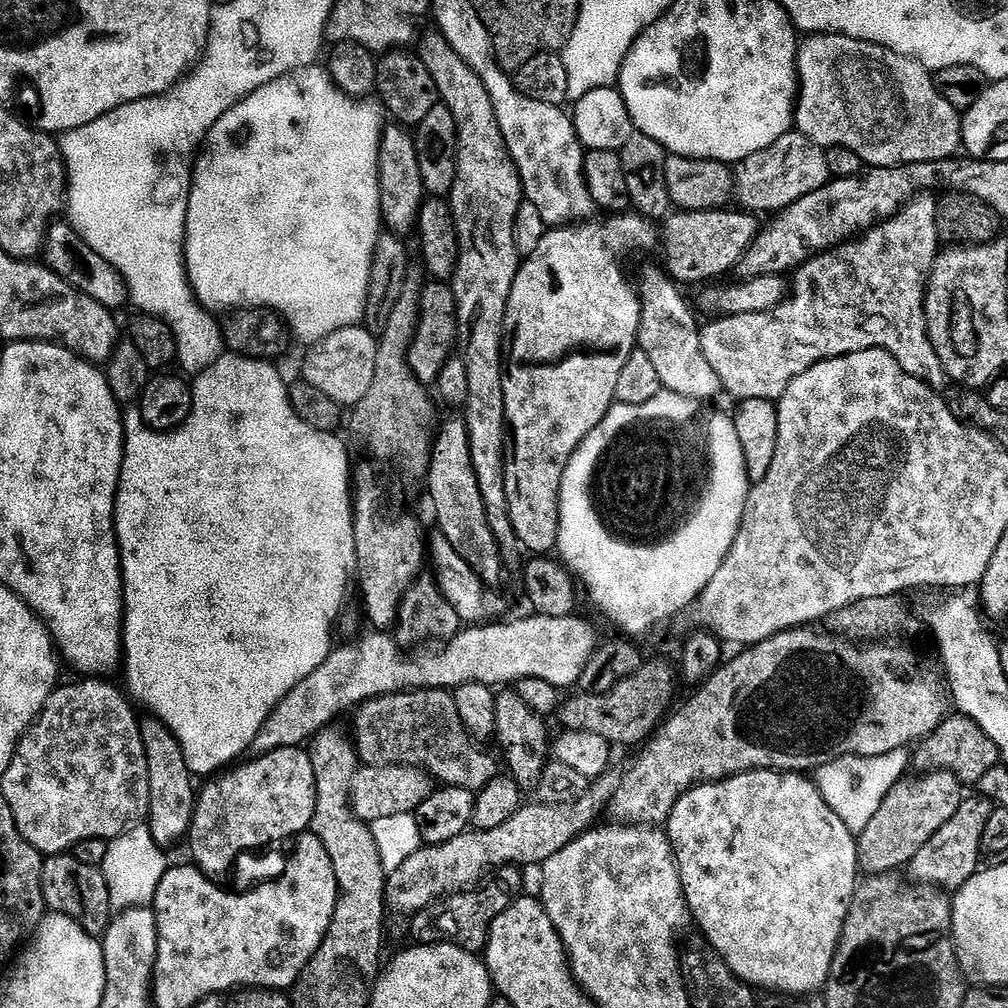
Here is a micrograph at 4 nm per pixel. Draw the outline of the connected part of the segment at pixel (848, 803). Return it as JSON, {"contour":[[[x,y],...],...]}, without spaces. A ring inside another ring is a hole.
{"contour":[[[891,755],[886,756],[844,756],[831,764],[815,769],[814,783],[822,798],[842,818],[842,822],[853,834],[859,834],[870,826],[870,818],[878,814],[878,806],[888,797],[888,792],[905,775],[904,768],[895,764]]]}

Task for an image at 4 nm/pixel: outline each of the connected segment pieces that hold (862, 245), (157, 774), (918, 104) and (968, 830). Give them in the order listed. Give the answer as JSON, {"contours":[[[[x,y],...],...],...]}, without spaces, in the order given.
{"contours":[[[[928,192],[919,193],[908,201],[904,207],[899,210],[891,219],[881,221],[875,227],[868,229],[855,242],[845,242],[838,248],[833,248],[831,252],[826,252],[818,256],[812,257],[811,261],[799,269],[800,285],[796,288],[796,297],[785,299],[776,308],[771,308],[768,312],[755,312],[754,314],[738,314],[737,316],[721,315],[720,320],[716,320],[713,324],[708,324],[699,329],[700,349],[704,355],[705,362],[710,366],[710,370],[721,374],[732,372],[732,381],[727,381],[726,388],[732,392],[737,392],[737,397],[750,399],[768,399],[770,401],[779,401],[780,396],[786,390],[786,386],[790,386],[790,382],[794,378],[798,378],[798,374],[802,374],[806,370],[810,370],[810,366],[814,366],[823,360],[829,360],[835,356],[845,356],[846,353],[857,353],[858,350],[884,348],[892,353],[910,375],[918,377],[926,381],[932,388],[940,390],[943,385],[947,385],[947,372],[938,358],[937,351],[934,350],[933,343],[930,342],[928,334],[928,323],[925,316],[925,294],[927,292],[928,279],[932,274],[933,266],[936,264],[936,258],[940,253],[940,241],[937,234],[936,214],[938,208],[937,199],[931,197]]],[[[159,718],[145,719],[140,725],[140,733],[148,759],[150,782],[146,825],[158,847],[168,850],[171,844],[176,844],[179,840],[181,843],[187,837],[188,828],[192,825],[192,814],[196,810],[198,799],[197,789],[192,789],[194,774],[188,768],[178,738],[174,738],[174,734]]],[[[812,34],[799,41],[796,49],[796,75],[798,77],[798,99],[796,101],[796,115],[794,117],[795,131],[800,132],[810,142],[825,150],[833,148],[848,148],[868,168],[896,168],[899,164],[934,164],[942,160],[951,160],[957,155],[960,143],[965,143],[966,132],[960,129],[961,113],[957,112],[946,98],[936,88],[933,73],[920,65],[917,60],[906,58],[886,46],[878,46],[874,42],[855,40],[849,36],[839,34]]],[[[961,799],[958,810],[954,810],[954,818],[950,818],[950,822],[946,822],[946,826],[942,826],[942,830],[938,830],[938,834],[934,834],[934,838],[930,838],[922,850],[918,850],[910,865],[910,871],[918,879],[915,881],[941,890],[958,890],[971,876],[976,875],[981,867],[983,831],[994,809],[991,799],[979,799]]]]}

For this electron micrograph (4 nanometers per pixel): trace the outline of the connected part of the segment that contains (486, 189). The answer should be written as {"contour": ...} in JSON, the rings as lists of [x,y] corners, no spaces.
{"contour":[[[431,30],[425,34],[424,37],[419,37],[420,49],[418,55],[421,62],[426,66],[426,70],[430,70],[430,78],[434,78],[434,86],[440,95],[440,103],[445,104],[450,110],[450,114],[454,114],[454,126],[456,127],[456,181],[452,187],[452,194],[450,197],[450,207],[452,222],[455,225],[457,241],[460,243],[460,256],[457,258],[456,272],[453,273],[450,279],[452,289],[454,290],[454,298],[456,299],[456,308],[480,308],[476,314],[476,320],[472,322],[472,326],[460,326],[460,330],[470,330],[470,342],[472,342],[472,332],[476,328],[476,336],[478,338],[494,338],[498,334],[498,338],[504,338],[504,320],[506,318],[506,306],[510,298],[510,290],[514,286],[514,278],[518,274],[520,265],[522,263],[522,252],[516,249],[516,215],[520,212],[520,202],[522,204],[522,197],[524,196],[523,186],[520,184],[519,170],[512,161],[511,155],[507,150],[506,142],[503,141],[502,130],[499,129],[498,118],[495,117],[494,106],[491,105],[490,96],[486,92],[482,82],[476,76],[474,70],[470,68],[455,53],[451,48],[450,42],[446,40],[436,30]]]}

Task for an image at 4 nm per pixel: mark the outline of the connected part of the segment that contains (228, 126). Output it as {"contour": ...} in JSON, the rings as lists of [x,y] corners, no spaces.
{"contour":[[[324,66],[287,72],[282,78],[254,90],[254,94],[235,104],[229,110],[228,116],[220,120],[220,128],[212,132],[212,144],[208,144],[210,158],[200,160],[200,172],[196,172],[196,192],[192,192],[191,216],[184,231],[184,267],[188,269],[188,280],[192,283],[192,291],[196,293],[199,304],[212,314],[238,308],[271,310],[287,325],[291,335],[295,339],[297,336],[304,346],[317,344],[319,340],[324,340],[343,328],[357,327],[364,320],[371,262],[376,240],[382,233],[378,154],[380,136],[385,127],[386,113],[383,107],[372,98],[348,96],[335,84]]]}

